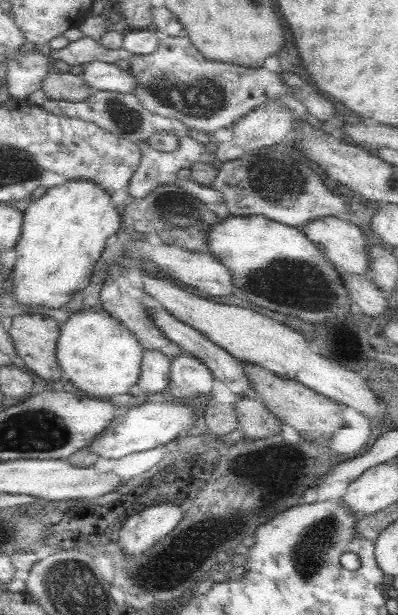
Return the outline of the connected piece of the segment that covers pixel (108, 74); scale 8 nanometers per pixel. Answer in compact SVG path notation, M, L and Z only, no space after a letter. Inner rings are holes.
M91 62L83 66L85 82L93 90L109 90L113 94L135 94L137 78L131 70L121 70L117 64Z

